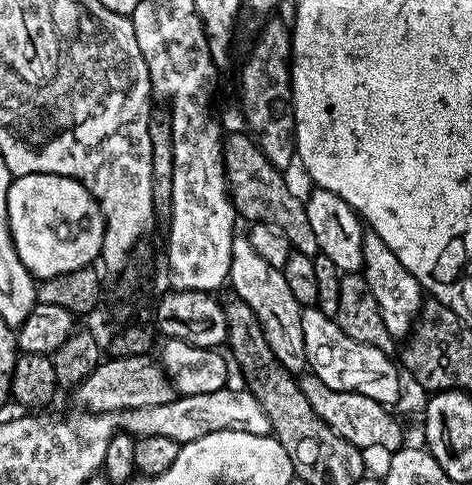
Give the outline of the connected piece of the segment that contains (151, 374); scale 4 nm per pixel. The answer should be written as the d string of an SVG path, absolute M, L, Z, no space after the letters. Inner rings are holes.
M152 354L106 358L75 388L78 408L102 415L104 411L134 411L174 402L173 382Z

